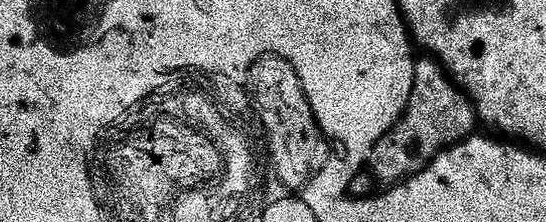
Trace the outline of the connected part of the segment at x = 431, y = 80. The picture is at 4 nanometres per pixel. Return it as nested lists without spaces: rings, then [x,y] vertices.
[[[428,55],[420,56],[415,62],[413,92],[410,94],[406,109],[394,129],[387,131],[385,137],[370,151],[367,162],[368,170],[372,178],[378,184],[379,182],[385,184],[385,187],[402,183],[406,179],[422,174],[424,172],[422,169],[426,166],[428,168],[440,152],[463,142],[464,139],[470,138],[476,132],[476,129],[477,116],[475,108],[467,96],[455,87],[437,59]]]

